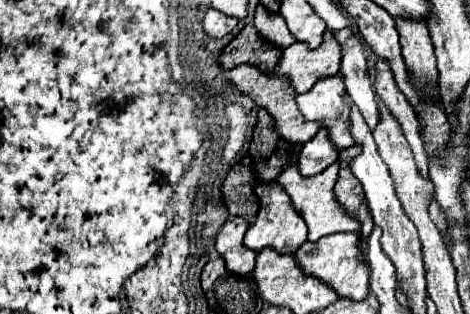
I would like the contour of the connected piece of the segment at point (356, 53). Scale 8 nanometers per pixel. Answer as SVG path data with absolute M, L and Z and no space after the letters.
M349 27L335 31L335 39L341 45L343 53L339 75L343 77L347 93L351 95L355 105L363 111L363 119L373 129L377 125L379 111L377 111L377 95L367 73L367 59L363 53L363 45Z

